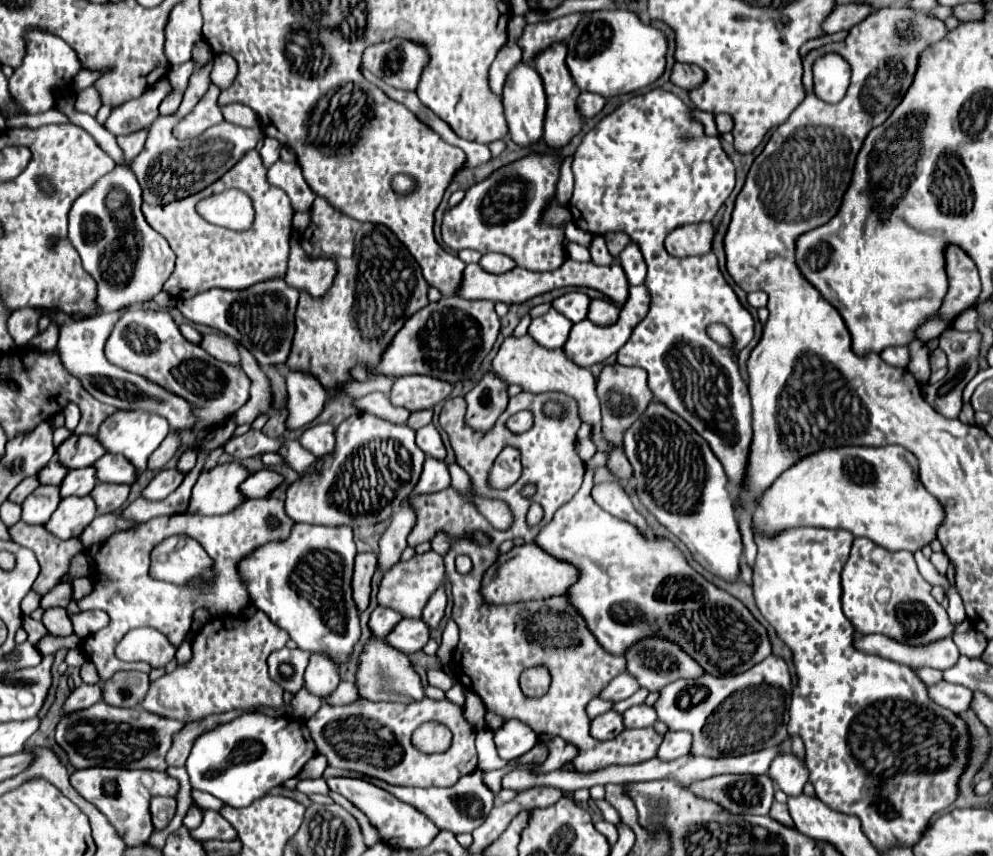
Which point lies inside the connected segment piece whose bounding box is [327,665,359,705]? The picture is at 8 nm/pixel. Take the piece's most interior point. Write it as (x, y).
(347, 691)

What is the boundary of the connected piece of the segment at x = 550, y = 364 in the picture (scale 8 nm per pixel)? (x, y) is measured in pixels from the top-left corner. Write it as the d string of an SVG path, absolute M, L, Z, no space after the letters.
M529 335L525 337L507 337L501 345L501 349L495 355L495 375L501 377L505 383L515 383L519 385L523 391L529 393L547 393L547 391L561 391L565 395L571 395L577 405L579 405L579 417L583 423L591 425L591 439L597 447L597 451L607 455L607 469L615 475L615 477L625 477L631 479L633 477L633 469L631 463L625 457L623 447L613 445L611 441L605 439L603 435L603 427L601 427L601 405L599 405L599 397L595 393L595 377L589 369L575 365L573 361L569 361L563 353L563 349L543 349L541 345L535 345L535 341L531 341Z

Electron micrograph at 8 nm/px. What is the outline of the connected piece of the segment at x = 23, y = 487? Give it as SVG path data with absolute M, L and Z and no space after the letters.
M27 477L27 479L23 479L23 481L21 481L13 491L11 491L9 501L21 505L21 503L27 499L27 495L29 495L31 491L35 491L37 485L39 485L39 483L37 483L37 477Z

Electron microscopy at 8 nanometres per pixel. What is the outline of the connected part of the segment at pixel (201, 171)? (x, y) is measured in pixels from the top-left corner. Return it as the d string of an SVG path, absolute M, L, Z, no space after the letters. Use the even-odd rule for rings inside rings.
M211 63L207 65L207 69L195 71L191 75L189 87L183 95L183 103L177 109L177 113L167 115L167 117L159 115L149 129L149 137L145 141L143 151L135 159L131 159L131 171L135 173L135 177L141 185L143 201L149 205L167 205L167 203L185 199L193 193L199 193L201 189L215 183L223 173L227 173L243 157L243 153L247 153L247 149L253 149L257 145L257 141L263 139L263 131L259 127L245 129L245 127L239 127L239 125L227 123L227 121L223 121L215 127L209 127L205 133L201 133L195 139L179 141L173 135L173 127L197 105L199 97L211 85L209 71L211 71ZM223 165L225 165L225 171L223 171Z

